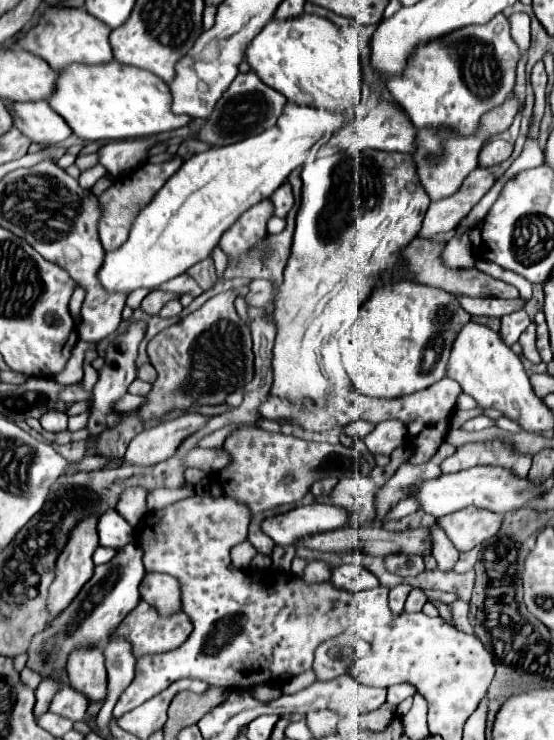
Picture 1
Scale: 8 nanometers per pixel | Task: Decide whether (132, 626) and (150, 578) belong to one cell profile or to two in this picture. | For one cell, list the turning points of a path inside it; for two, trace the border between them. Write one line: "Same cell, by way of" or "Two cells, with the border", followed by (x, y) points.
Two cells, with the border (142, 600), (148, 601), (151, 605), (154, 605), (158, 609), (158, 612), (160, 614), (166, 616), (171, 616), (173, 613), (182, 610)

